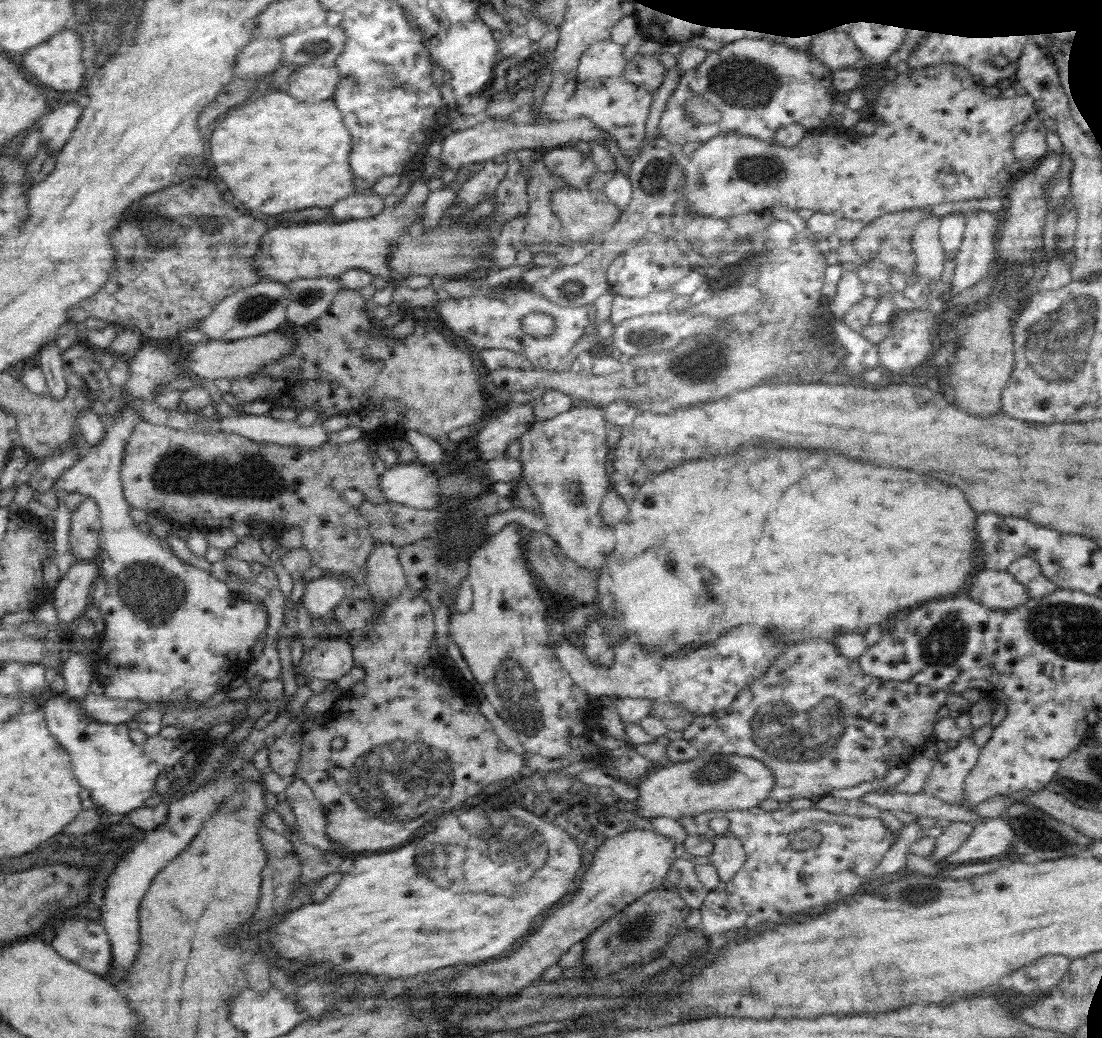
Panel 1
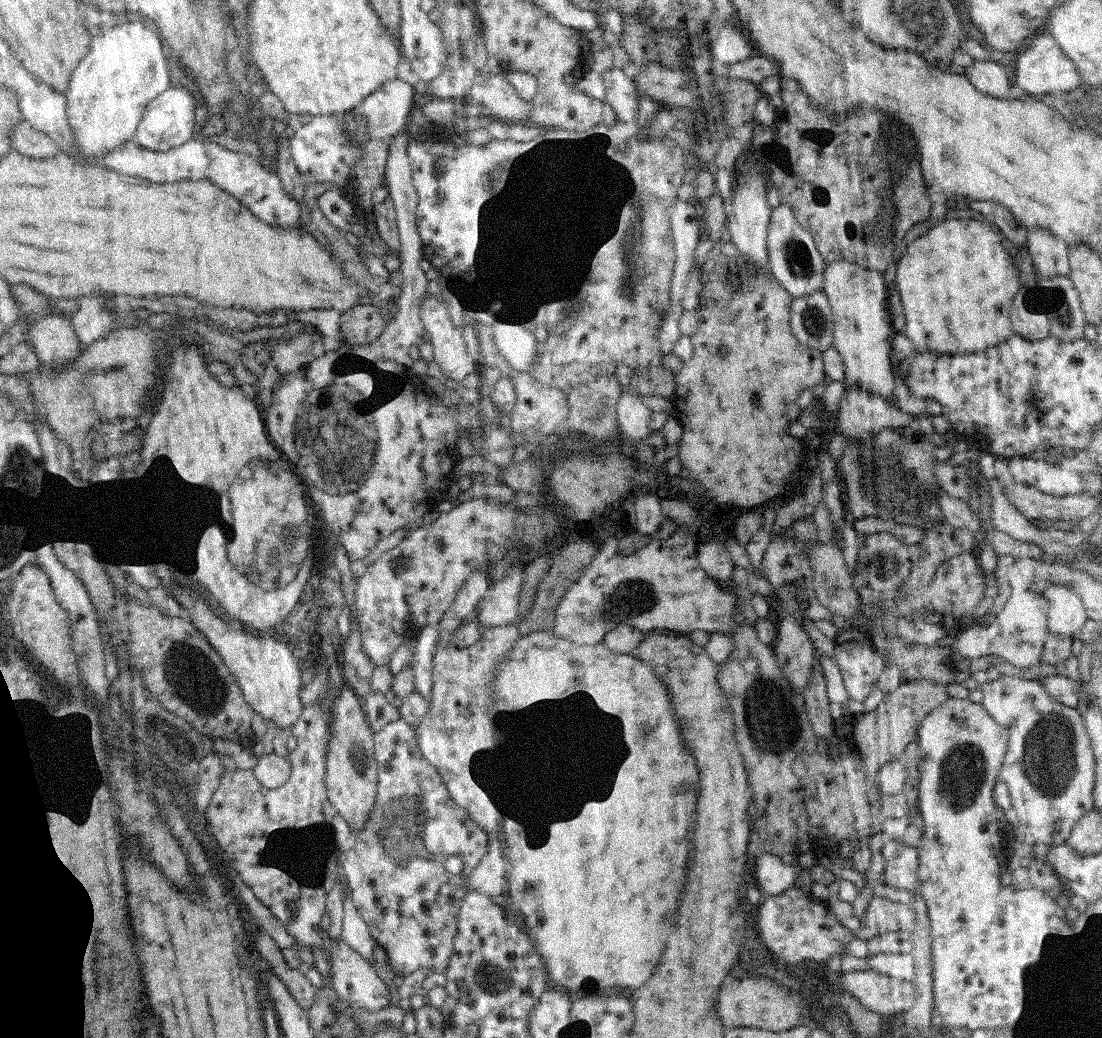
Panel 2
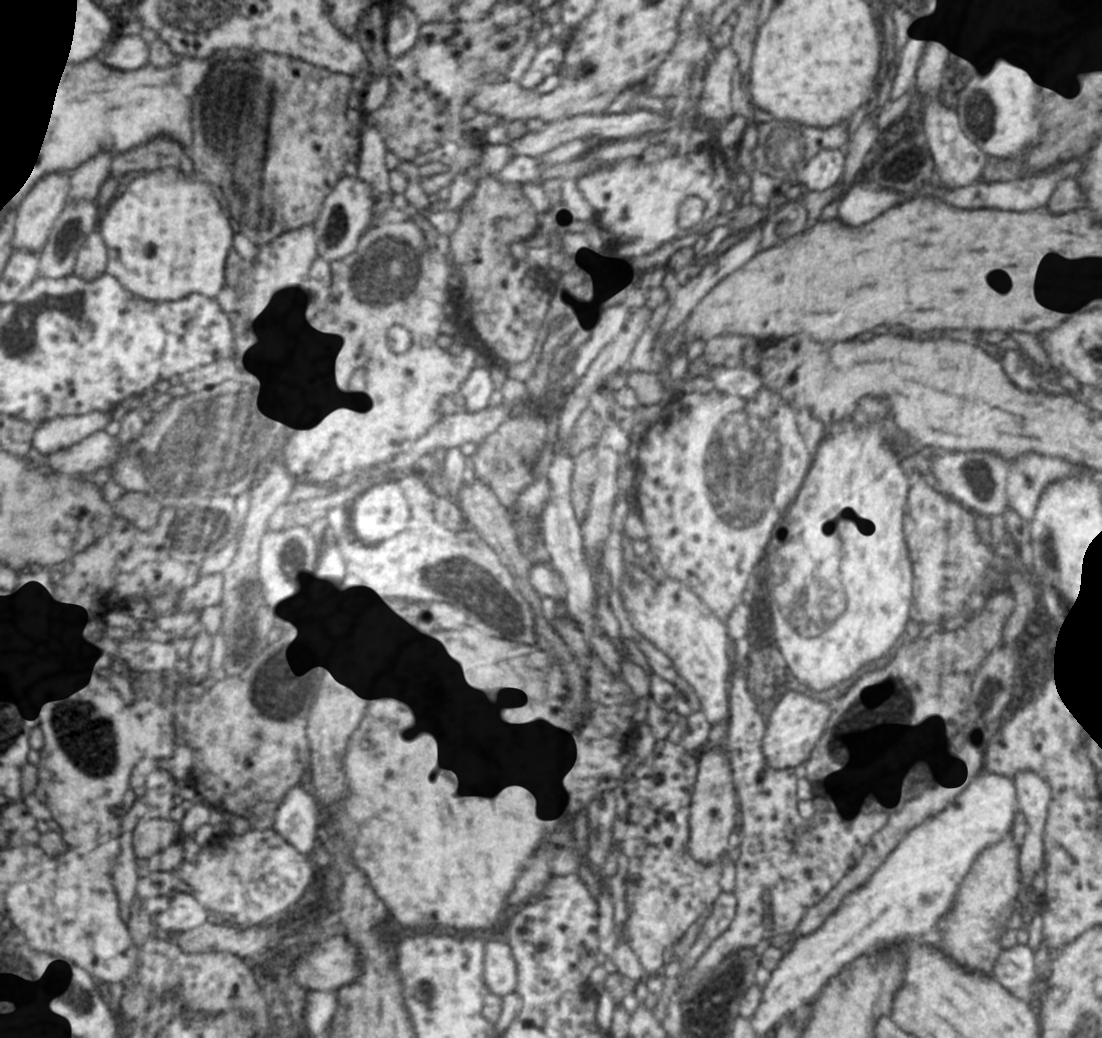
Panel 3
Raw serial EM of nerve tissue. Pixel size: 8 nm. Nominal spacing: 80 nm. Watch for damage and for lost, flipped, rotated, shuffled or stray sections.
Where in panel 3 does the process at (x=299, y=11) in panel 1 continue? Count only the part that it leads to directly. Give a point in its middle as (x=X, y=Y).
(x=33, y=222)

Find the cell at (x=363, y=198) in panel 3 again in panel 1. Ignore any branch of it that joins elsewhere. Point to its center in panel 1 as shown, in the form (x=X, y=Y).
(x=259, y=309)

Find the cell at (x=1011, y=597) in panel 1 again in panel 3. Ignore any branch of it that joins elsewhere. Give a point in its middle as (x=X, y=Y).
(x=499, y=969)

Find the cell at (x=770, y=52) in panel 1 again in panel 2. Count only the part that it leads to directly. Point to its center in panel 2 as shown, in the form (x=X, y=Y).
(x=1048, y=769)

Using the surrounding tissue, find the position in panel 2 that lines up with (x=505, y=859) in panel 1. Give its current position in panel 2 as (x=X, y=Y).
(x=261, y=545)

